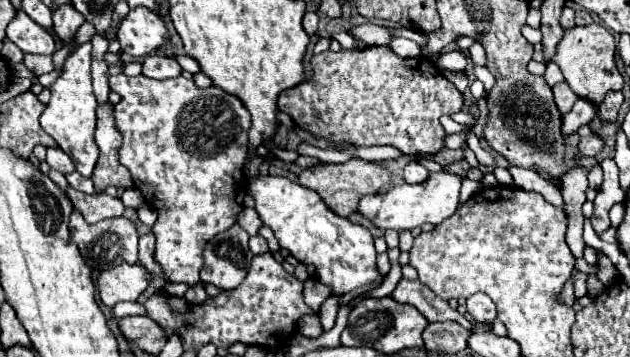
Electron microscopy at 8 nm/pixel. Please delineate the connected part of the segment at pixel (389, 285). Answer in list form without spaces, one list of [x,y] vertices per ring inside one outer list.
[[[399,248],[387,250],[387,254],[389,254],[389,260],[391,260],[391,270],[389,271],[379,288],[373,289],[370,292],[362,294],[351,300],[351,309],[355,307],[355,304],[361,302],[363,298],[383,298],[385,296],[389,296],[393,292],[399,280],[402,278],[401,264],[399,264],[400,253],[401,251]]]

